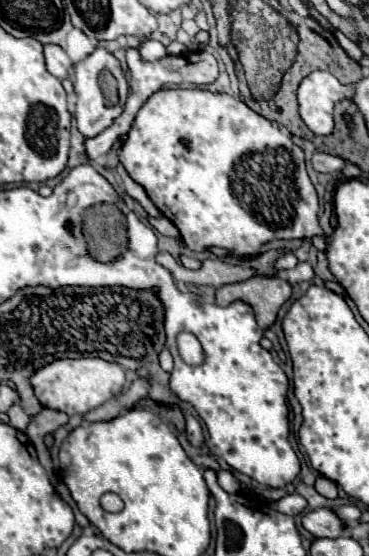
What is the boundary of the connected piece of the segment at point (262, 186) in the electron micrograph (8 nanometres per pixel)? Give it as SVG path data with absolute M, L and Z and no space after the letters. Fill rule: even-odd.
M159 90L155 92L139 110L133 128L127 134L127 144L121 150L121 164L125 166L125 170L129 172L129 176L139 182L147 196L153 200L153 204L161 210L163 216L167 216L181 232L183 242L187 244L189 250L193 252L203 252L209 246L221 246L233 252L235 258L239 256L251 256L257 254L259 248L275 238L311 238L315 234L321 234L319 222L317 222L317 210L319 210L319 200L317 200L317 192L307 176L307 168L305 168L305 156L303 150L299 146L293 144L289 134L283 134L275 124L271 124L269 120L265 120L263 116L259 116L257 112L253 112L251 108L247 108L239 98L233 98L229 94L213 94L207 90ZM181 138L189 138L189 148L183 146L179 140Z

